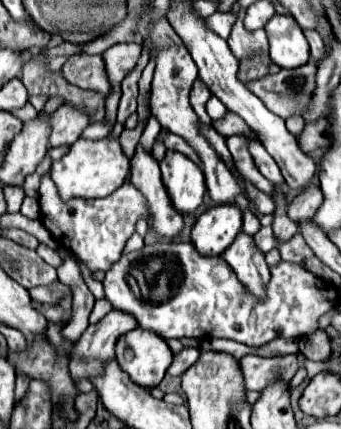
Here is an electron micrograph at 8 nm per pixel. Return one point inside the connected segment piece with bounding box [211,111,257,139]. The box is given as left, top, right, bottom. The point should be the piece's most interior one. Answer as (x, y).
(231, 124)

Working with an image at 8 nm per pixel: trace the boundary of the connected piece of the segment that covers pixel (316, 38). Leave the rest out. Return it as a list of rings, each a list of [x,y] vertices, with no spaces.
[[[305,31],[305,37],[311,45],[311,59],[317,61],[325,55],[325,43],[323,43],[323,37],[317,33],[317,31]]]

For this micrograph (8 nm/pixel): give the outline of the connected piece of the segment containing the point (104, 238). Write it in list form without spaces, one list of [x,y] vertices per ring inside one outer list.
[[[49,173],[41,179],[39,189],[39,207],[41,223],[49,229],[55,241],[71,251],[91,273],[109,271],[111,265],[121,257],[127,239],[135,233],[135,223],[139,217],[147,217],[145,197],[131,185],[123,183],[115,193],[103,199],[73,199],[61,201],[55,189],[55,183],[49,179]]]

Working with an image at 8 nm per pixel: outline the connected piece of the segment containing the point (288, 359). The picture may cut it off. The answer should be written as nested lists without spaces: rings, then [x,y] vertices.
[[[245,355],[239,359],[239,369],[243,375],[245,389],[261,391],[265,385],[273,383],[275,379],[291,381],[297,371],[295,355],[281,355],[281,357],[259,357],[259,355]]]

